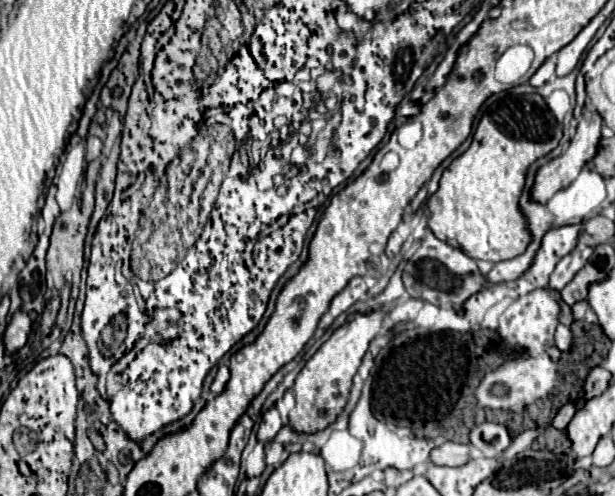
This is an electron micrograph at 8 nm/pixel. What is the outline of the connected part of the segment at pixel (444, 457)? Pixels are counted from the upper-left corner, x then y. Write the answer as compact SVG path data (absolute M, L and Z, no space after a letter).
M444 442L432 450L432 462L444 466L464 466L472 458L472 450L466 444Z

